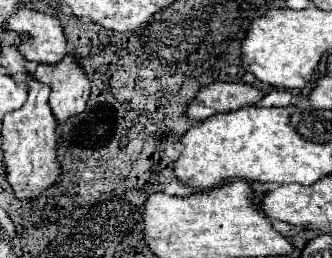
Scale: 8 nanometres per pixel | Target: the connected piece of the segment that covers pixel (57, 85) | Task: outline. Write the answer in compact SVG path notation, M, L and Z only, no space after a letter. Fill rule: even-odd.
M67 54L59 64L37 64L33 76L51 86L49 106L57 120L67 120L85 110L91 86L79 58Z

